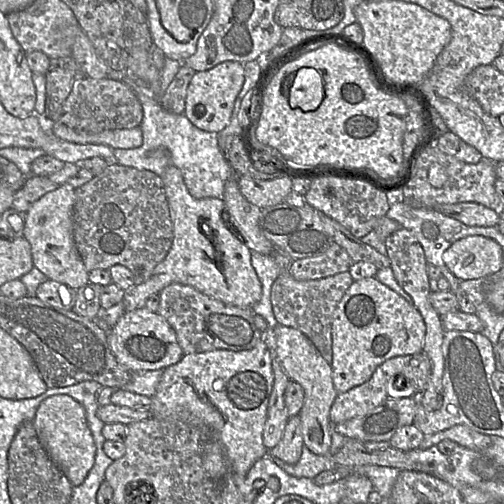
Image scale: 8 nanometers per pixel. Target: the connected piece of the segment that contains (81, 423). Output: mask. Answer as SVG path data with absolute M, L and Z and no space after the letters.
M68 395L50 396L39 405L33 424L43 448L53 463L73 487L80 486L92 469L96 454L96 445L82 405Z

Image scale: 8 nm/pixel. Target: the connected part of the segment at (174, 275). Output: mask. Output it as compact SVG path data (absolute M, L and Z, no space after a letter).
M175 166L165 170L162 182L173 223L173 243L167 256L154 268L151 276L145 282L125 291L122 300L125 312L144 308L151 295L159 294L171 284L191 286L227 305L252 308L261 299L261 282L251 264L252 251L231 225L224 201L217 198L193 198L181 171Z

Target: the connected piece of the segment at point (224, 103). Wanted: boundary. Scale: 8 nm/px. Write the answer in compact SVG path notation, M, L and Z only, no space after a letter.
M225 61L209 70L196 72L187 89L183 114L200 130L219 133L230 123L244 79L243 64L236 61Z

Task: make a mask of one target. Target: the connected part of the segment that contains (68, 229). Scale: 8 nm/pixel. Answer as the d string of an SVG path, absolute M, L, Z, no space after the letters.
M63 184L46 193L26 212L23 237L30 243L32 261L48 280L59 282L75 290L89 283L89 273L77 251L73 238L73 208L75 189Z

